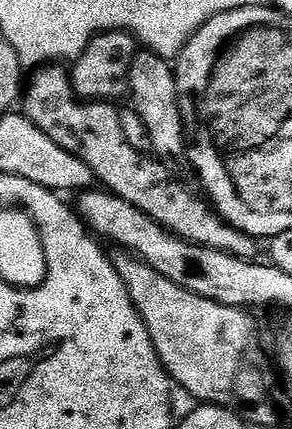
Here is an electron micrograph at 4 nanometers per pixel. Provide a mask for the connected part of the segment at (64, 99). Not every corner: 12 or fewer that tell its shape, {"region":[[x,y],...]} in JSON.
{"region":[[47,64],[20,98],[44,136],[107,191],[185,242],[259,257],[126,139],[119,107],[82,101]]}

